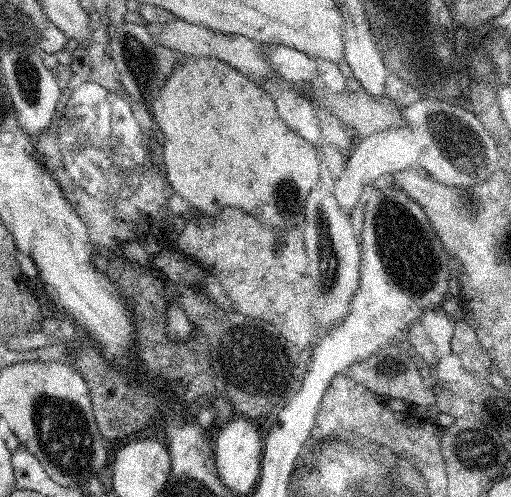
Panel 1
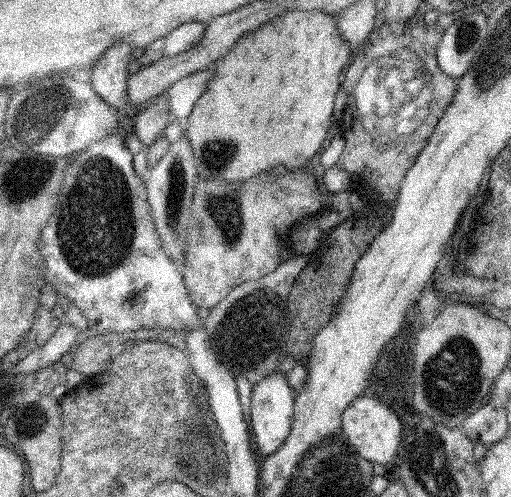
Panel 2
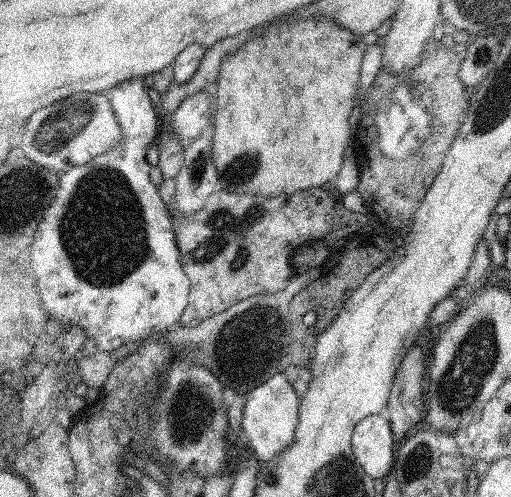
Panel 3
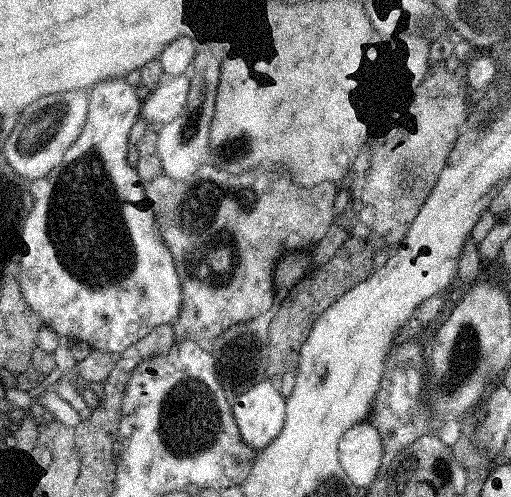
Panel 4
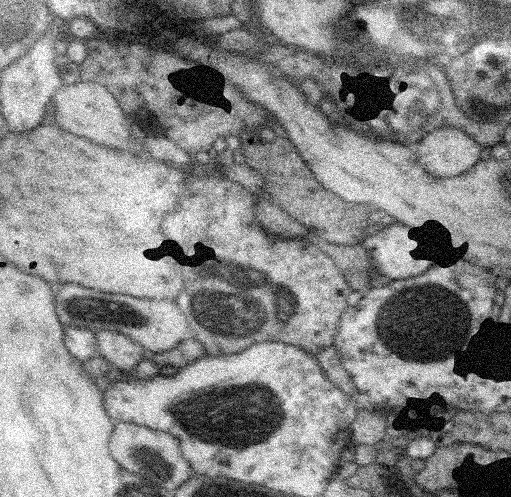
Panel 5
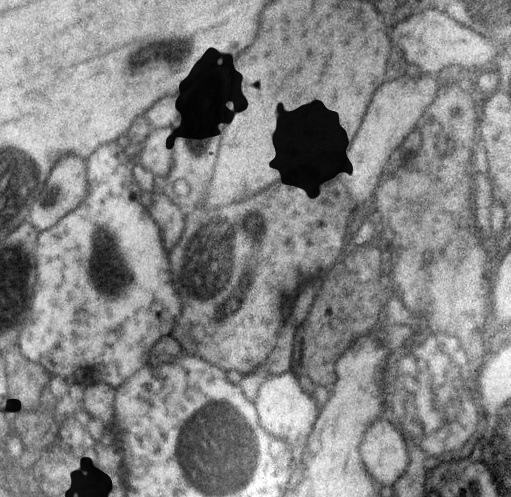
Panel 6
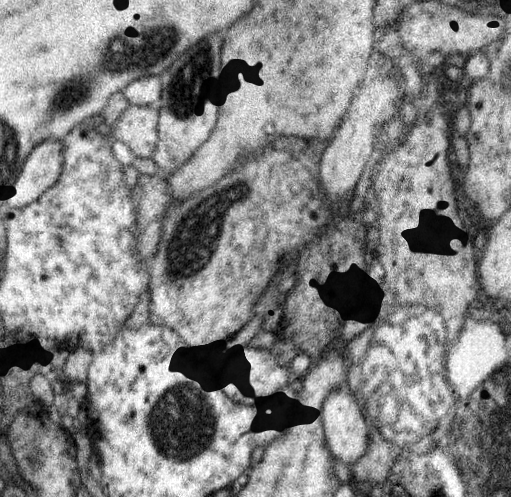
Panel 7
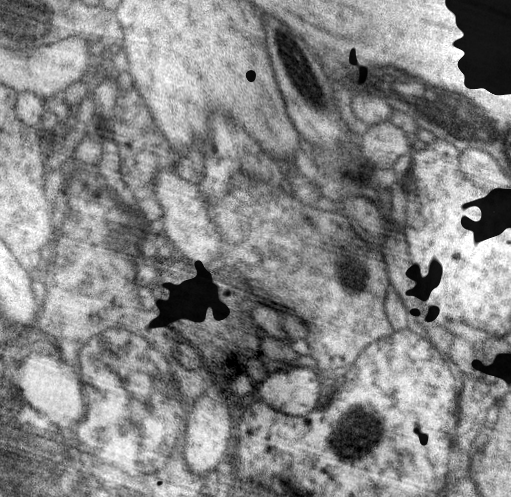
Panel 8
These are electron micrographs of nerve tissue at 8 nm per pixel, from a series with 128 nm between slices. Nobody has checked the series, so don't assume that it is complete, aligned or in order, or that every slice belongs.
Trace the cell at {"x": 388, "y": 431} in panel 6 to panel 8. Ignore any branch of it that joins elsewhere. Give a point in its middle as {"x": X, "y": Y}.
{"x": 209, "y": 436}

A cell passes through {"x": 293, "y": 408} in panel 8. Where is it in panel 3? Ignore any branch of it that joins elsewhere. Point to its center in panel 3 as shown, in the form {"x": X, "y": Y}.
{"x": 273, "y": 409}

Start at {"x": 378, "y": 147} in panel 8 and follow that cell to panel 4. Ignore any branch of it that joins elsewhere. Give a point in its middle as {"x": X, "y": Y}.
{"x": 169, "y": 102}

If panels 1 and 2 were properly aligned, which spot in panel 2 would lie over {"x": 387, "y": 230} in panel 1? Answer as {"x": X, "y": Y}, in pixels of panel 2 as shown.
{"x": 118, "y": 200}

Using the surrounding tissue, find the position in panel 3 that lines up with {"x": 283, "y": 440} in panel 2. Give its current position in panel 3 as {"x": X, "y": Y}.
{"x": 299, "y": 458}

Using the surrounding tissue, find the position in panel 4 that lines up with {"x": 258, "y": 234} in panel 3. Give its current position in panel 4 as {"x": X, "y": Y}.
{"x": 255, "y": 233}

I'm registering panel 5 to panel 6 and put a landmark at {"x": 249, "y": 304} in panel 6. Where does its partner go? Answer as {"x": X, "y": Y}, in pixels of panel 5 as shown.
{"x": 283, "y": 283}

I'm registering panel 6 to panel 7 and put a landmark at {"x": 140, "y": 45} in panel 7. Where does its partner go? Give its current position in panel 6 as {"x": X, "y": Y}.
{"x": 150, "y": 71}

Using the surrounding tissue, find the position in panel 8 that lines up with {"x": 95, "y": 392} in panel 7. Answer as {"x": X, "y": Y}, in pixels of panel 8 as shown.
{"x": 443, "y": 390}

